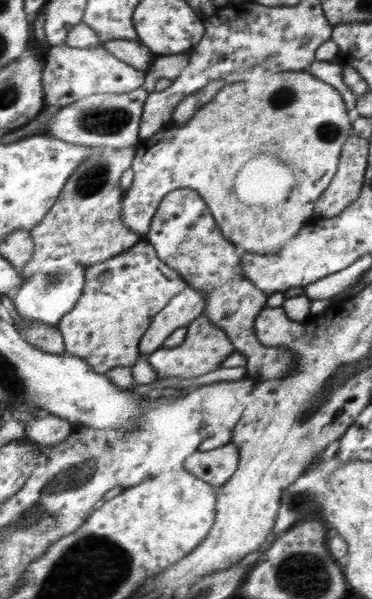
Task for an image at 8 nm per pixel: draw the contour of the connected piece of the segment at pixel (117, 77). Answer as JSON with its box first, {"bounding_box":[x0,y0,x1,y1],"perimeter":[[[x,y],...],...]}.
{"bounding_box":[41,43,145,108],"perimeter":[[[65,43],[51,46],[44,54],[41,82],[45,107],[62,108],[95,93],[126,93],[138,89],[145,80],[145,70],[136,69],[114,57],[101,45],[93,48],[68,47]]]}

